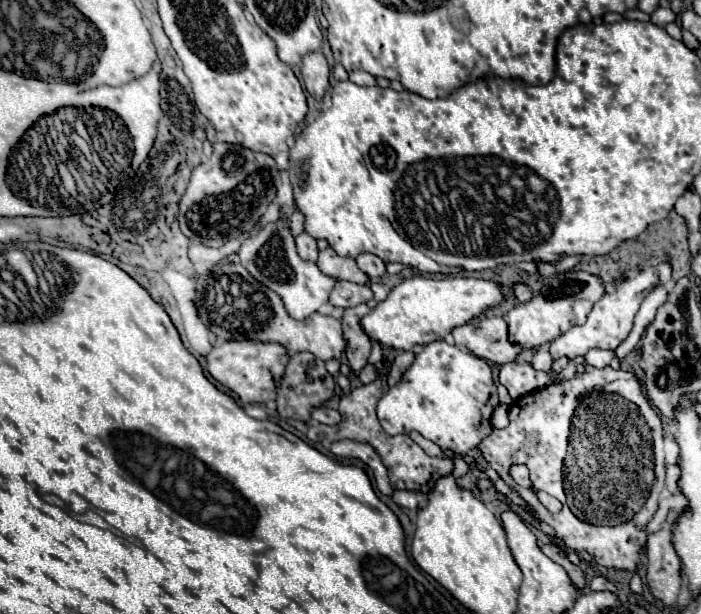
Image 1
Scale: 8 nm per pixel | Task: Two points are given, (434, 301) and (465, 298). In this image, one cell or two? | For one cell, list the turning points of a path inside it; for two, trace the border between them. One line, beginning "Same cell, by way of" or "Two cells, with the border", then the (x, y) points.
Same cell, by way of (450, 302)

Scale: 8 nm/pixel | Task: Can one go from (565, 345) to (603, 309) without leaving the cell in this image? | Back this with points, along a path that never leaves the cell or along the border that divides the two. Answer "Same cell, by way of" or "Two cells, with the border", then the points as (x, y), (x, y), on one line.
Same cell, by way of (595, 336)

